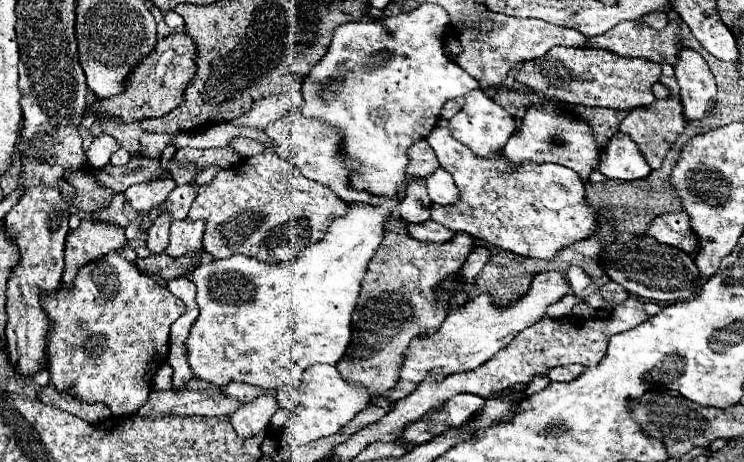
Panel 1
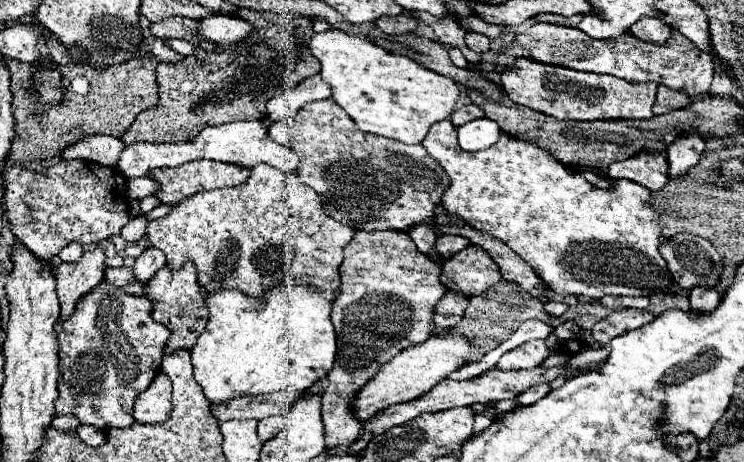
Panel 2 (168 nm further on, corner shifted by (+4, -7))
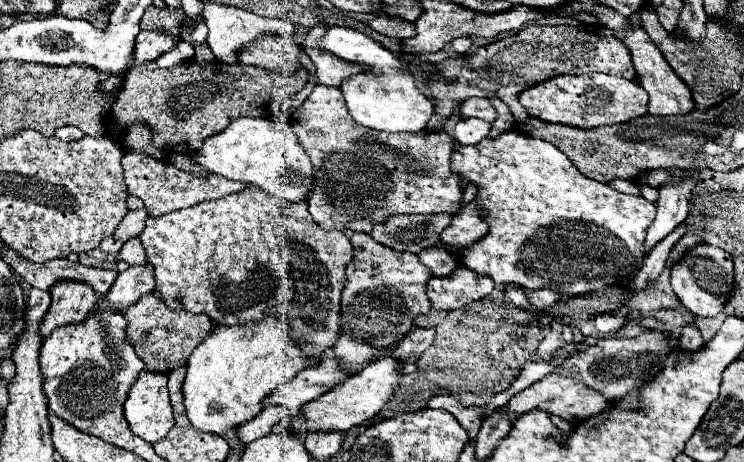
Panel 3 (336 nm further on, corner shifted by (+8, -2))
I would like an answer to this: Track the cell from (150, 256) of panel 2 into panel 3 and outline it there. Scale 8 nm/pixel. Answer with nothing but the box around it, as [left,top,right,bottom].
[97,266,155,312]

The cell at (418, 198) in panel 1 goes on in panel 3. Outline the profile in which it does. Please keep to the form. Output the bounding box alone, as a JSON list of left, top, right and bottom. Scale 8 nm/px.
[419,246,457,278]

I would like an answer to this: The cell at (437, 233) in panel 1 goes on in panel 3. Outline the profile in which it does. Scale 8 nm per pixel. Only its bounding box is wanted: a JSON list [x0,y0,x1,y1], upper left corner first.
[441,200,489,248]

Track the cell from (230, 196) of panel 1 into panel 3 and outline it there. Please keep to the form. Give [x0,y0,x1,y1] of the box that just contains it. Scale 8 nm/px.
[139,186,353,358]

